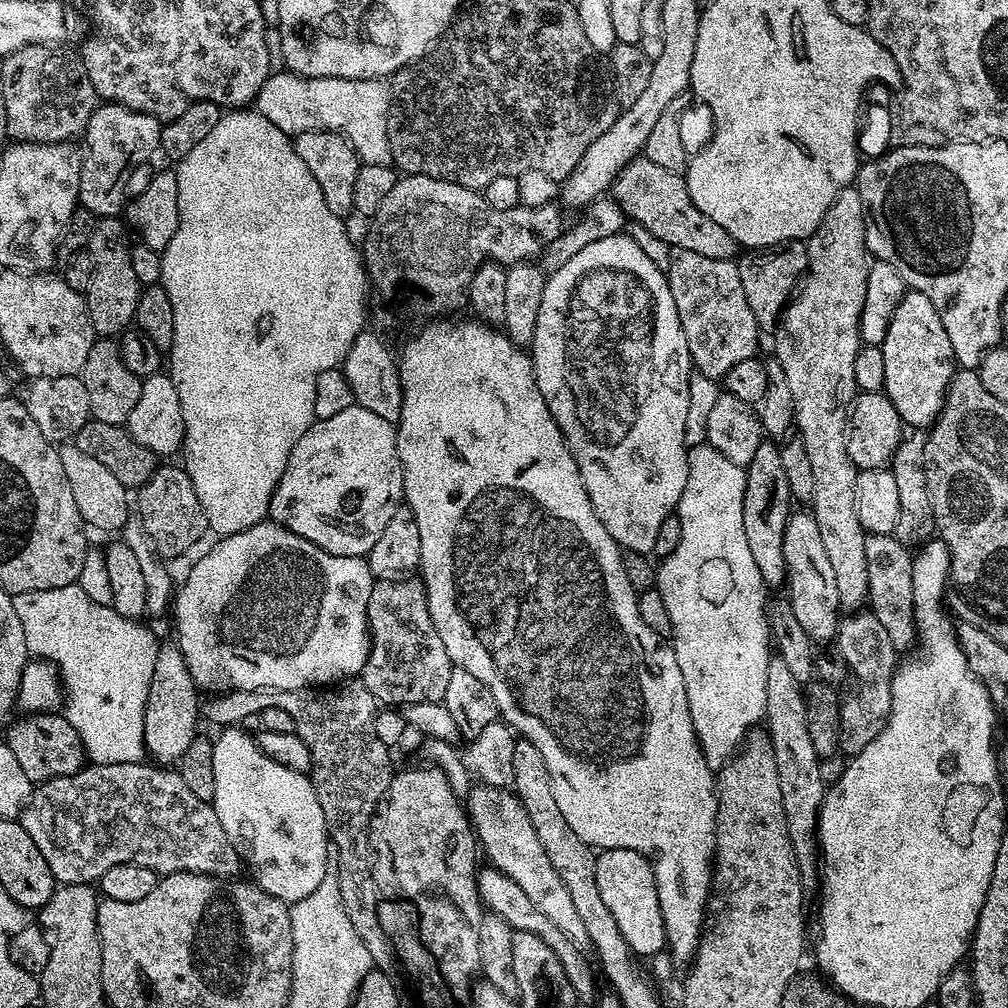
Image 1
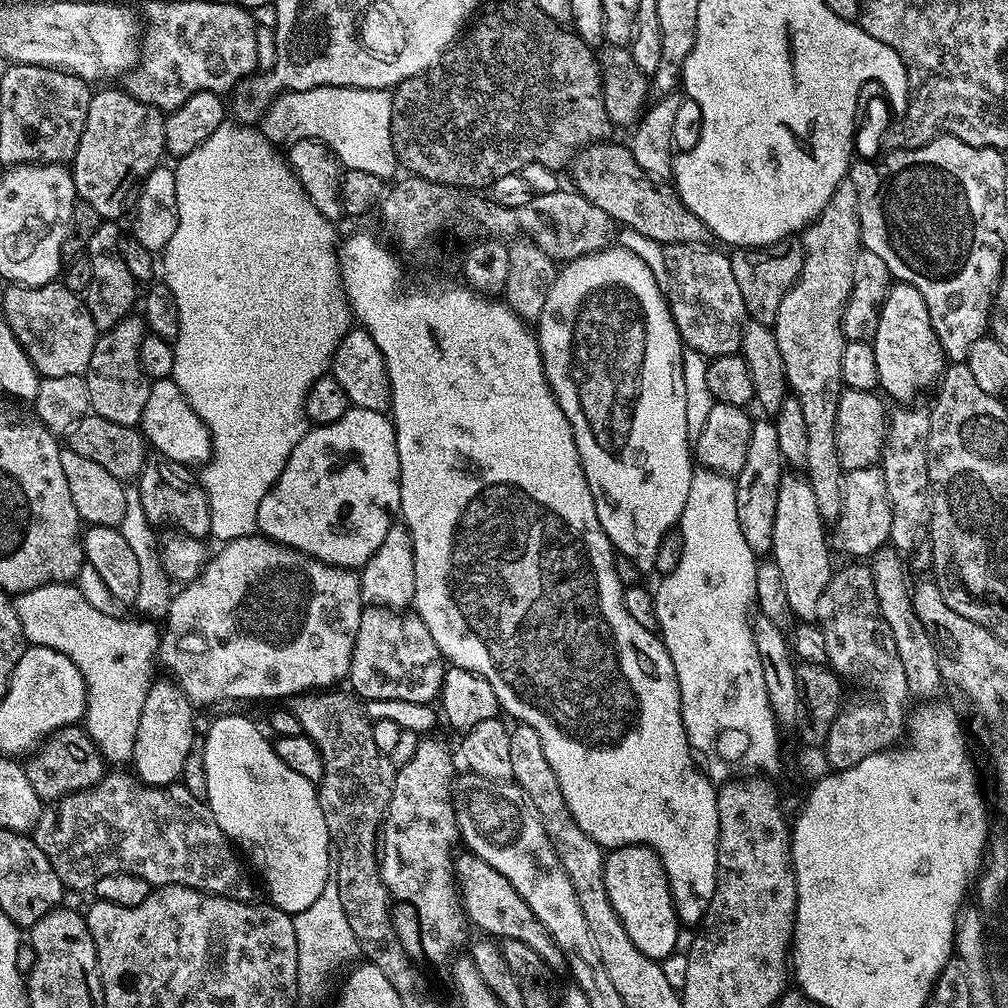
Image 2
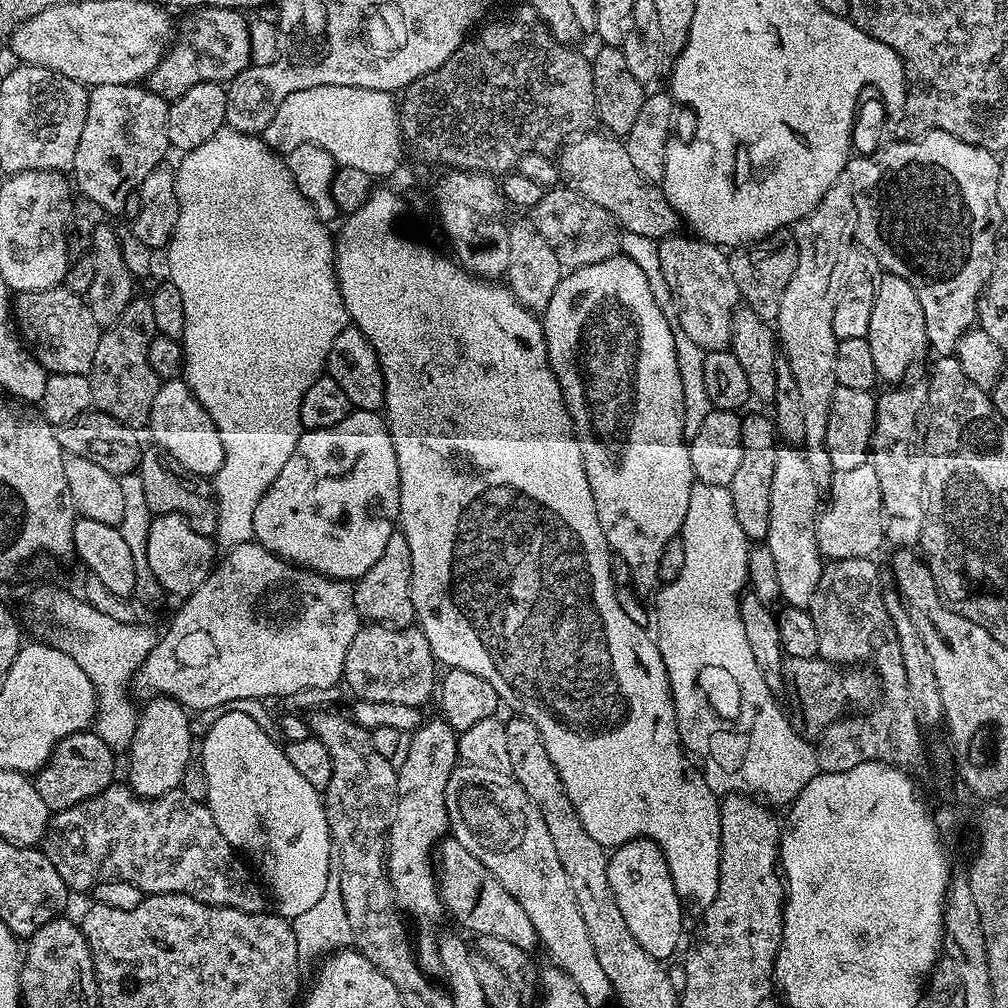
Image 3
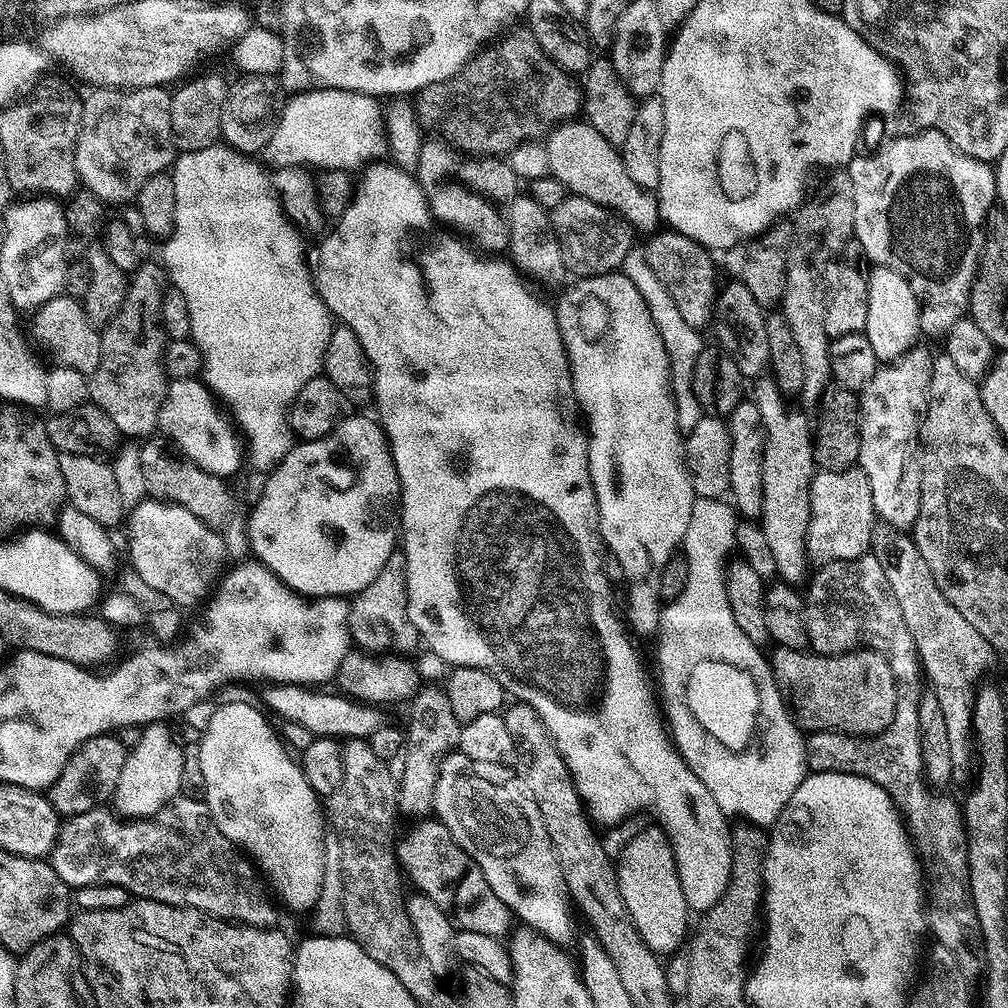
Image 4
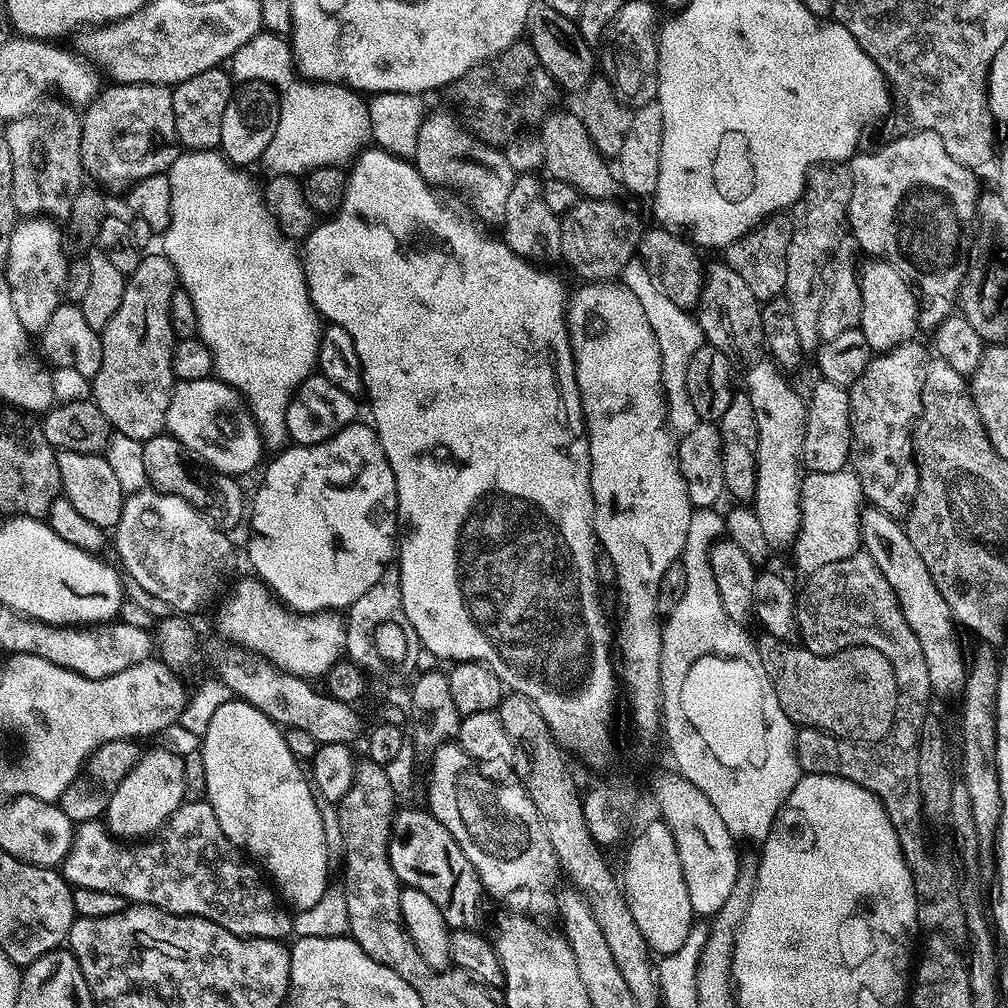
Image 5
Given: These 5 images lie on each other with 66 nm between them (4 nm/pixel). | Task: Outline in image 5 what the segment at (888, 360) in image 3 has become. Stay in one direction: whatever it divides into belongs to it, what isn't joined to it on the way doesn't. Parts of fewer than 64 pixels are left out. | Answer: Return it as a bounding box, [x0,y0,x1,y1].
[859,259,918,354]

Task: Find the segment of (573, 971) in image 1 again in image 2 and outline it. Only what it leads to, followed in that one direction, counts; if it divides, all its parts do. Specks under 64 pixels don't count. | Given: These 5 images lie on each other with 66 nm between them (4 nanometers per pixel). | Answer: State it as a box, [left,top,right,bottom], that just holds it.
[455,854,565,973]

